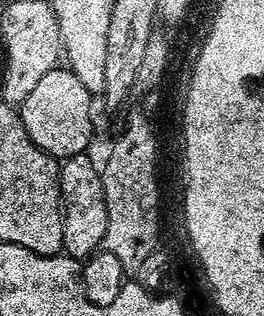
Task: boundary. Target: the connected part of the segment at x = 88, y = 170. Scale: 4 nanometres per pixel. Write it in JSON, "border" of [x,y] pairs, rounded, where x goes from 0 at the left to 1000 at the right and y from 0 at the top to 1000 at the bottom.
{"border":[[[345,487],[273,491],[223,519],[227,639],[242,709],[235,712],[239,804],[269,820],[318,826],[390,772],[405,718],[405,655],[390,617],[383,544],[348,519]]]}

